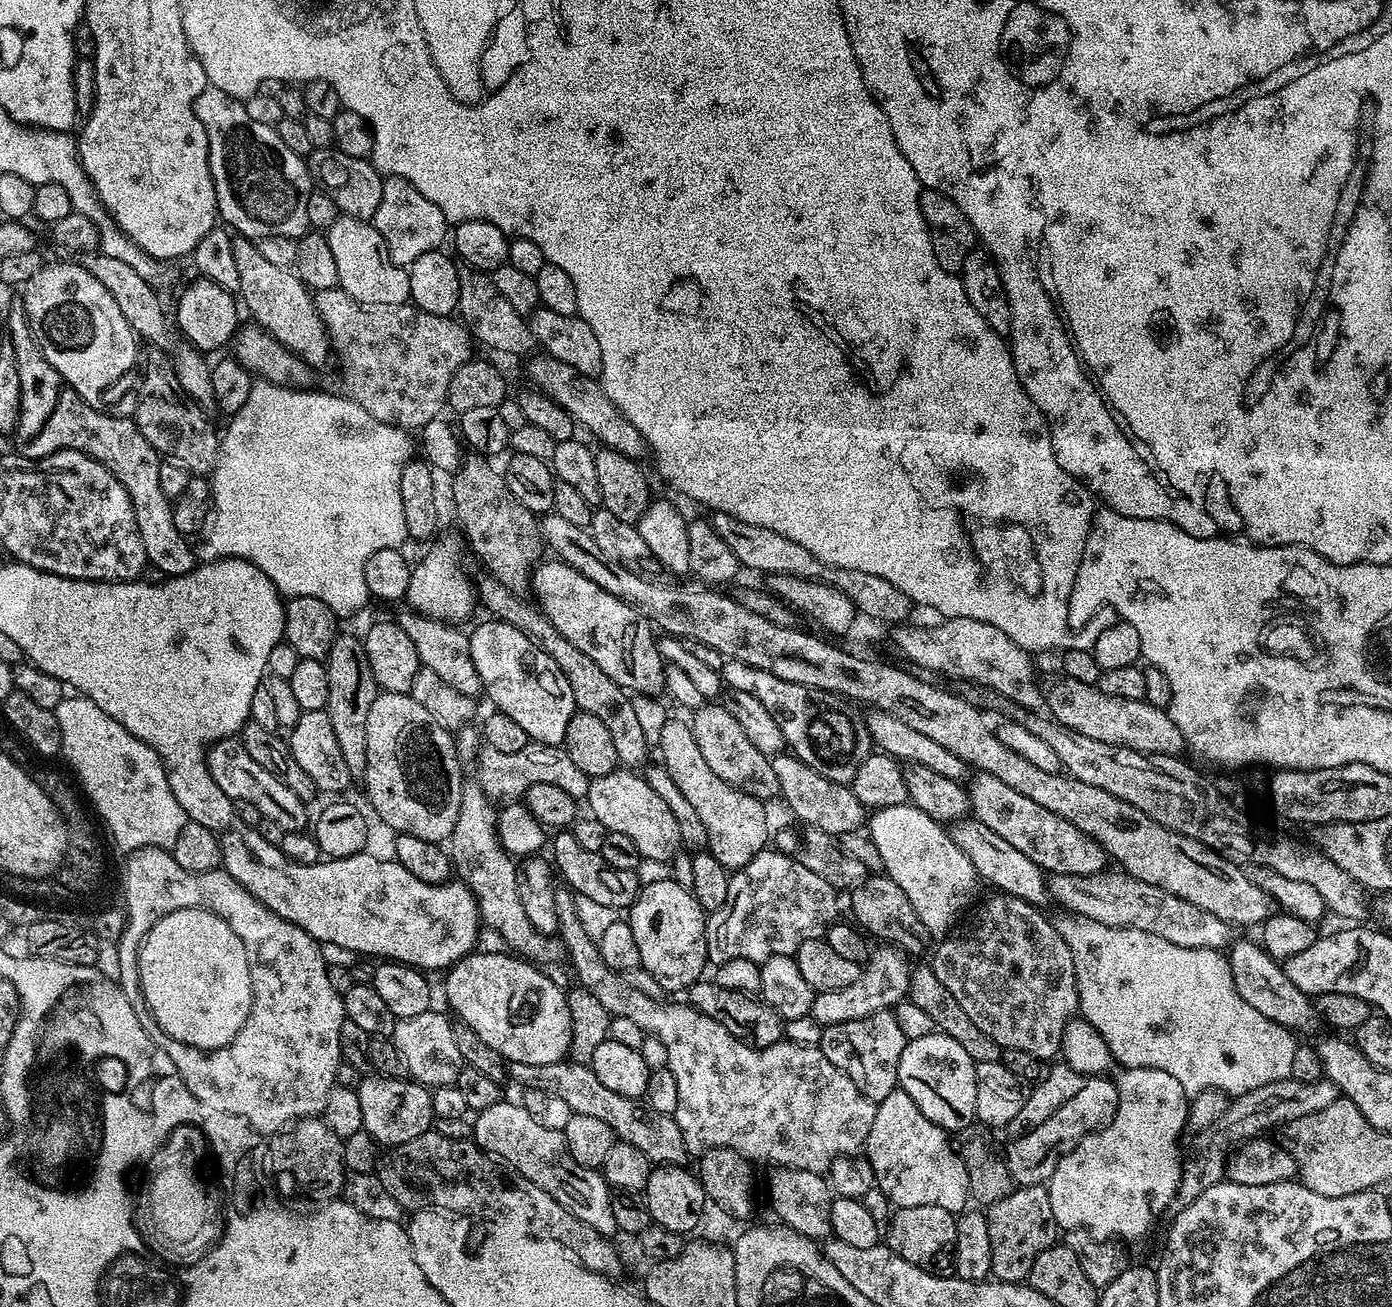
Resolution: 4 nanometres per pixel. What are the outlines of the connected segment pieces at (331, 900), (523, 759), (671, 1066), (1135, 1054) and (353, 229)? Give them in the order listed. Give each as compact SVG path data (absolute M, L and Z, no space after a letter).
M242 823L221 831L219 838L223 871L254 893L272 912L294 921L317 942L338 943L357 954L378 954L380 958L389 958L398 964L411 964L421 970L447 969L473 951L476 927L481 927L482 921L472 891L464 884L427 884L414 878L414 874L410 874L410 870L403 868L395 859L379 860L369 854L345 860L325 859L319 864L293 864L279 846L268 844L255 828L248 828Z
M487 746L481 747L480 757L476 760L476 776L475 779L478 781L480 785L481 791L485 793L488 799L492 802L498 802L498 800L504 800L503 802L512 802L517 798L523 797L524 793L528 791L528 788L534 786L535 784L553 784L554 786L562 786L562 790L566 790L570 795L575 796L577 798L587 797L588 794L588 785L590 783L590 777L581 770L581 768L573 762L570 757L568 757L568 753L564 751L563 747L560 746L548 746L543 750L536 750L540 752L532 752L533 750L525 750L523 752L515 752L514 754L502 754L502 750L494 750L493 748L489 748Z
M560 890L556 894L556 911L560 914L560 932L564 934L564 944L568 947L568 952L576 966L576 976L579 987L590 990L598 1002L602 1002L602 1006L606 1006L606 1010L612 1016L623 1016L627 1014L631 1020L638 1022L638 1026L643 1028L645 1033L657 1036L662 1042L662 1046L666 1046L666 1054L668 1055L668 1069L674 1074L674 1082L678 1082L678 1106L675 1110L676 1121L678 1122L678 1130L682 1130L682 1142L685 1149L689 1153L703 1154L709 1152L711 1148L733 1148L735 1152L740 1152L746 1159L753 1162L765 1160L768 1166L779 1166L781 1168L801 1168L802 1170L810 1170L811 1172L827 1173L828 1167L832 1164L834 1158L839 1156L852 1156L853 1154L865 1147L868 1143L868 1135L870 1134L870 1126L874 1122L874 1114L876 1113L876 1105L871 1104L869 1100L856 1089L854 1082L850 1082L850 1078L846 1078L846 1074L842 1074L842 1070L838 1070L838 1066L834 1066L820 1052L819 1047L811 1044L795 1044L794 1041L787 1038L779 1040L776 1044L766 1045L764 1047L753 1046L743 1040L739 1040L734 1034L730 1034L730 1030L726 1030L726 1026L722 1026L718 1022L714 1022L714 1018L710 1018L706 1014L702 1014L698 1009L689 1006L687 1003L681 1004L663 1004L663 999L656 999L640 995L633 991L633 985L624 980L625 977L619 972L612 971L610 966L606 966L606 962L602 962L602 954L600 953L597 941L591 940L582 930L582 926L576 917L576 905L574 896L571 891Z
M1064 914L1060 921L1056 920L1055 930L1072 955L1072 970L1075 973L1076 989L1080 991L1078 1005L1079 1015L1090 1022L1102 1034L1106 1046L1112 1052L1112 1059L1117 1065L1126 1068L1157 1068L1166 1070L1166 1074L1174 1074L1178 1082L1182 1082L1184 1091L1189 1094L1204 1092L1208 1088L1216 1088L1225 1094L1238 1097L1243 1092L1254 1090L1258 1086L1266 1086L1266 1082L1274 1082L1290 1077L1290 1061L1294 1059L1294 1050L1298 1043L1297 1037L1282 1024L1275 1024L1254 1010L1241 998L1232 980L1232 971L1228 969L1227 959L1215 948L1183 948L1174 946L1174 942L1166 942L1166 938L1158 938L1149 932L1137 928L1111 928L1102 922L1094 922L1085 916Z
M341 214L334 226L326 229L326 235L338 266L338 287L350 298L360 304L402 304L409 299L408 268L390 258L390 250L386 250L386 242L373 224Z

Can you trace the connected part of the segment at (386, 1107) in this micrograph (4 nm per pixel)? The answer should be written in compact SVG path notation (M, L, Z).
M391 1074L366 1075L359 1081L356 1093L362 1102L363 1131L375 1138L377 1145L395 1146L418 1138L433 1127L432 1092L425 1085L411 1078L401 1078Z

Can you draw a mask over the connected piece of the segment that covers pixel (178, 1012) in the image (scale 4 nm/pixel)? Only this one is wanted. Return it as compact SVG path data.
M183 908L163 916L145 936L145 940L140 947L140 955L137 956L137 968L140 972L141 993L144 992L144 998L152 1008L157 1024L170 1037L186 1043L183 1045L187 1047L201 1051L224 1048L233 1040L241 1026L245 1024L249 1010L252 1008L252 979L250 978L249 960L246 958L246 948L242 944L242 940L238 938L238 934L230 929L229 924L222 917L206 911L204 908Z

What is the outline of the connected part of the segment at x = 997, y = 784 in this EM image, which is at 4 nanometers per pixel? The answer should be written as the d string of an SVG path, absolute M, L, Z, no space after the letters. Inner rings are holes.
M977 771L972 785L966 788L970 812L981 824L986 825L994 834L1006 838L1014 850L1022 850L1038 867L1050 874L1073 876L1092 876L1095 872L1105 871L1104 851L1082 830L1070 826L1070 822L1058 819L1050 810L1038 806L1038 802L1018 794L1018 790L1006 786L1006 782L994 778L994 774Z

